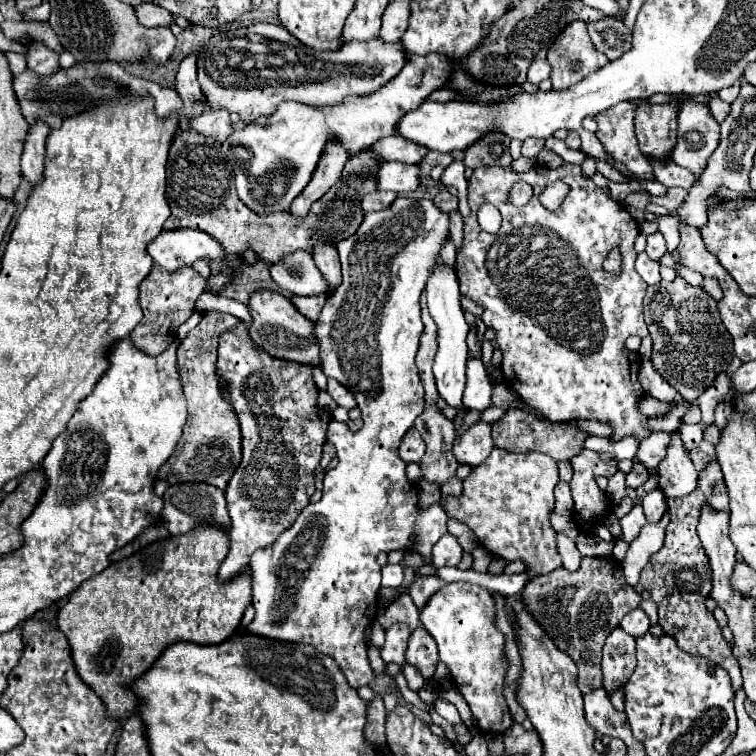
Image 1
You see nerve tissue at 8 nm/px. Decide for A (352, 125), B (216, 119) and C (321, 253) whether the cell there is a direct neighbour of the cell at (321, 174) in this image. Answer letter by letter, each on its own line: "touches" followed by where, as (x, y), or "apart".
A: touches (317, 162)
B: apart
C: apart

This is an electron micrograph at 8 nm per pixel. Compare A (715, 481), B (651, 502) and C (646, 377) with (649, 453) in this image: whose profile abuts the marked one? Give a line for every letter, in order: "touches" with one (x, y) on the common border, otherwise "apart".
A: apart
B: apart
C: apart

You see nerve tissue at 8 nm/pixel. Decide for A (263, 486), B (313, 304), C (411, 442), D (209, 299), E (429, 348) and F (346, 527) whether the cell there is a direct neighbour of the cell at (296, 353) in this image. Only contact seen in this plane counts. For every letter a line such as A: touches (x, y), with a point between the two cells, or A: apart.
A: touches (286, 359)
B: touches (300, 311)
C: apart
D: touches (250, 316)
E: apart
F: touches (318, 344)

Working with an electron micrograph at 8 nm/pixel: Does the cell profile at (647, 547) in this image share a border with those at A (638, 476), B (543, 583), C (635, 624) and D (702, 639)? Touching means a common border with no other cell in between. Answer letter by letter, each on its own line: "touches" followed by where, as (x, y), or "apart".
A: apart
B: touches (624, 576)
C: apart
D: touches (660, 547)

